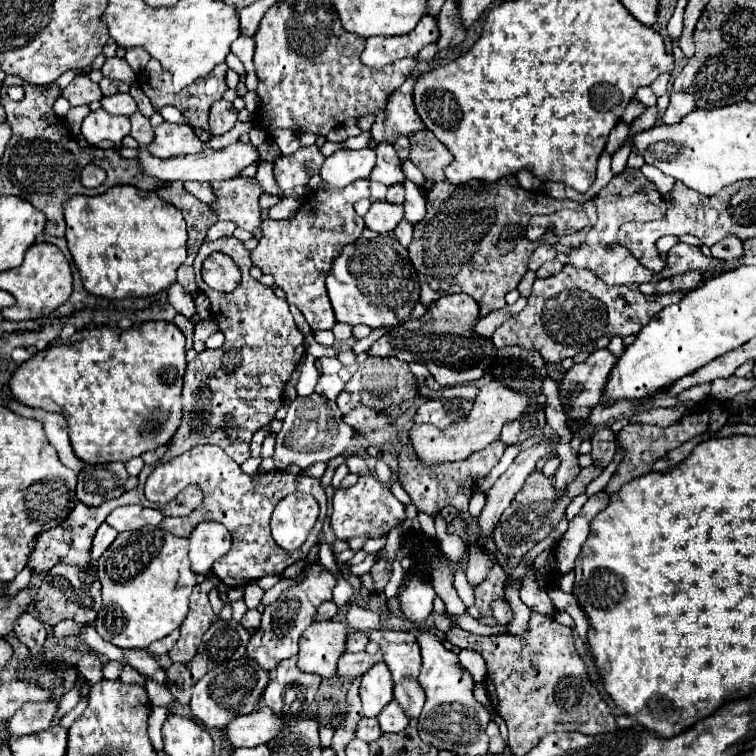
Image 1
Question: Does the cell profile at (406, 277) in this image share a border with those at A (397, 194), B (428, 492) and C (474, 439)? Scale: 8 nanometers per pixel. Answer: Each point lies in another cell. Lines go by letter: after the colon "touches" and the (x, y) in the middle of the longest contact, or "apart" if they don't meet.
A: apart
B: apart
C: apart

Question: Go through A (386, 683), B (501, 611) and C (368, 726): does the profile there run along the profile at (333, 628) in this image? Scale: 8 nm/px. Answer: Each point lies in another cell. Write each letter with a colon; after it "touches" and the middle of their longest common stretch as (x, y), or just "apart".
A: apart
B: apart
C: apart

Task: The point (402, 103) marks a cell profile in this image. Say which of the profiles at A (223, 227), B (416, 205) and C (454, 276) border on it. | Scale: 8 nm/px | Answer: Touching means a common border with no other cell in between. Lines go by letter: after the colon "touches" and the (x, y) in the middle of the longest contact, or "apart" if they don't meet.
A: apart
B: apart
C: touches (417, 132)

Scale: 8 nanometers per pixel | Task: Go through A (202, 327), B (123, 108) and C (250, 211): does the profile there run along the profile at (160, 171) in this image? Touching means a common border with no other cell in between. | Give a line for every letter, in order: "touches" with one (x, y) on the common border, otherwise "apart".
A: apart
B: apart
C: touches (223, 180)

